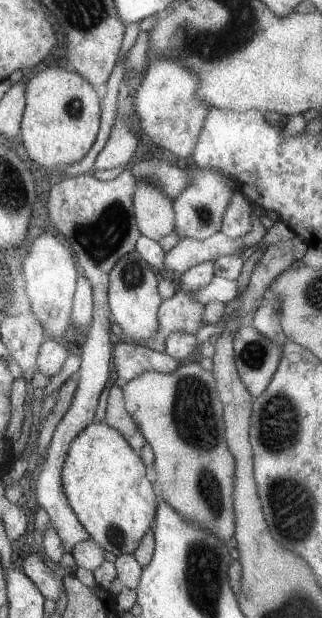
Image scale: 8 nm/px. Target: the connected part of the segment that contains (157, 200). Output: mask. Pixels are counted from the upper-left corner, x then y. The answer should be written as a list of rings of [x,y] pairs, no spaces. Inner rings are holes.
[[[135,180],[132,208],[135,224],[144,237],[157,242],[174,230],[173,201],[155,186]]]

